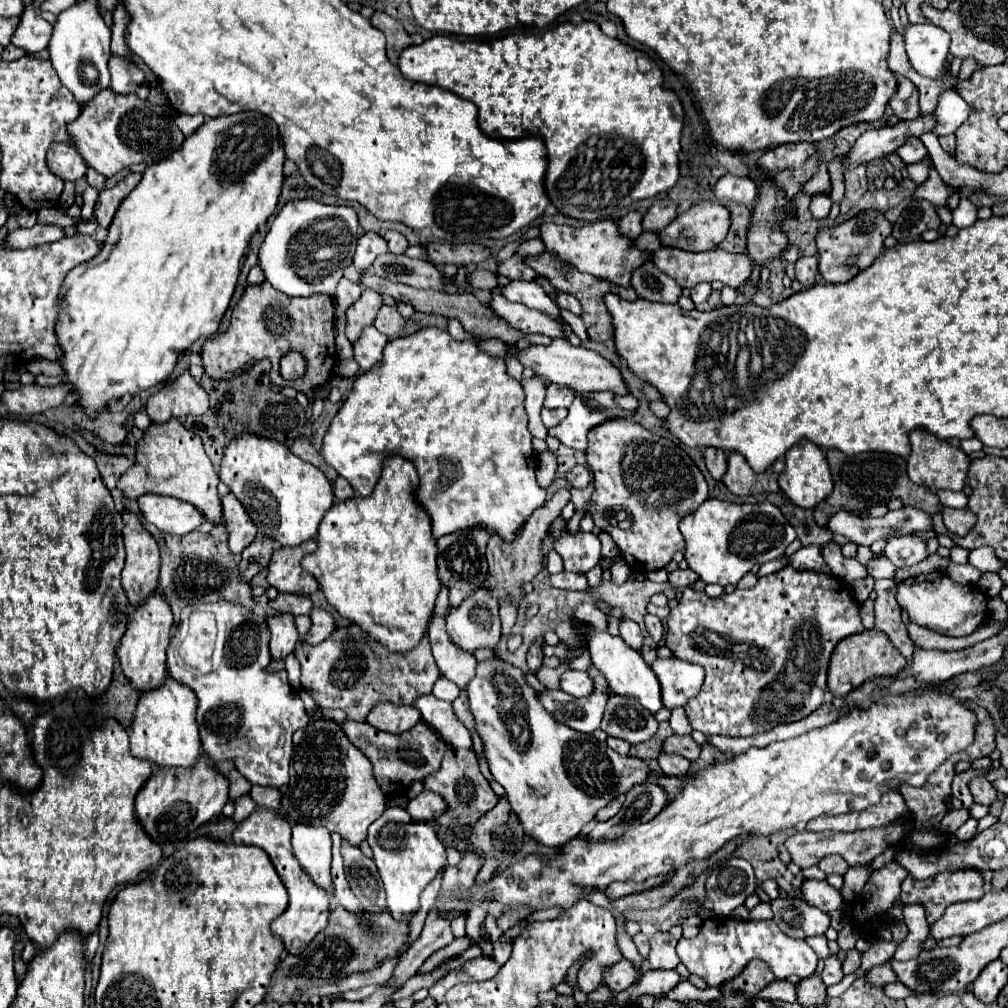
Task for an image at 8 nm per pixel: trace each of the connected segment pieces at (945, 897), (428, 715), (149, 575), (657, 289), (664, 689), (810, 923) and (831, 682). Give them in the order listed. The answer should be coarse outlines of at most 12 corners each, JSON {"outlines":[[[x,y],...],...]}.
{"outlines":[[[979,870],[907,876],[901,904],[921,904],[929,926],[945,908],[985,894]],[[417,698],[423,720],[453,748],[471,748],[471,732],[451,702]],[[131,510],[121,518],[123,588],[139,604],[157,588],[159,546]],[[647,262],[633,272],[639,298],[677,304],[681,286]],[[657,658],[663,706],[685,706],[703,684],[703,668]],[[803,898],[771,902],[773,922],[789,938],[823,936],[829,916]],[[879,630],[843,638],[827,686],[843,698],[907,660]]]}

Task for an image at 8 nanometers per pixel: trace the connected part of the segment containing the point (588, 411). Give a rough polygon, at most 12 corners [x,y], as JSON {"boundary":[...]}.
{"boundary":[[611,392],[577,394],[549,434],[585,452],[589,430],[609,418],[635,418]]}

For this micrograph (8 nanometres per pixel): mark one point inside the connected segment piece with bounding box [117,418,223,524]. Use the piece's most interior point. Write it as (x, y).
(170, 460)

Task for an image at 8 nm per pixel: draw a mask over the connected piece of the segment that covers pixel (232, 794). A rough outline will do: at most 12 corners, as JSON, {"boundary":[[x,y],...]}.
{"boundary":[[231,770],[229,798],[235,800],[251,790],[251,782],[239,770]]}

